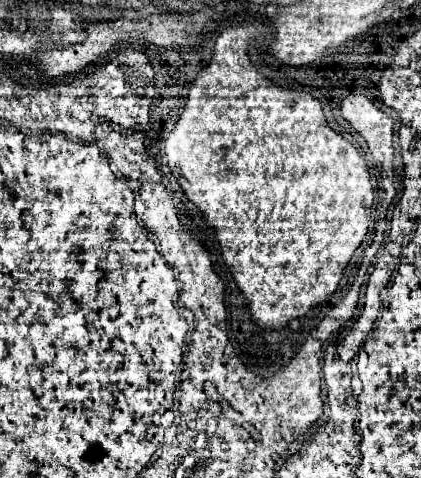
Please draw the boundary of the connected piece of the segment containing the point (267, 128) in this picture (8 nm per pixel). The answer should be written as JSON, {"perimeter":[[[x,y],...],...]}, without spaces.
{"perimeter":[[[243,24],[243,26],[227,28],[217,38],[211,64],[207,68],[203,68],[199,72],[199,76],[193,80],[189,96],[187,96],[187,104],[179,116],[179,122],[175,124],[173,132],[169,134],[169,140],[165,142],[165,152],[167,152],[167,164],[171,166],[171,172],[177,178],[181,190],[197,206],[197,210],[203,214],[207,226],[215,230],[217,242],[221,246],[221,256],[223,256],[225,264],[229,266],[239,290],[243,292],[243,296],[249,304],[253,322],[263,330],[281,330],[281,328],[285,328],[285,322],[303,318],[305,312],[309,312],[315,304],[327,302],[329,296],[335,292],[339,280],[343,278],[343,270],[345,270],[347,262],[351,260],[353,252],[359,248],[359,244],[363,242],[365,234],[368,233],[371,209],[375,204],[375,192],[371,182],[371,174],[365,168],[365,160],[359,156],[359,152],[349,142],[345,142],[343,136],[339,136],[337,132],[333,132],[329,128],[319,100],[315,100],[307,92],[295,92],[295,90],[275,86],[271,80],[263,78],[259,74],[259,70],[249,62],[247,48],[265,30],[267,28],[263,24]]]}

